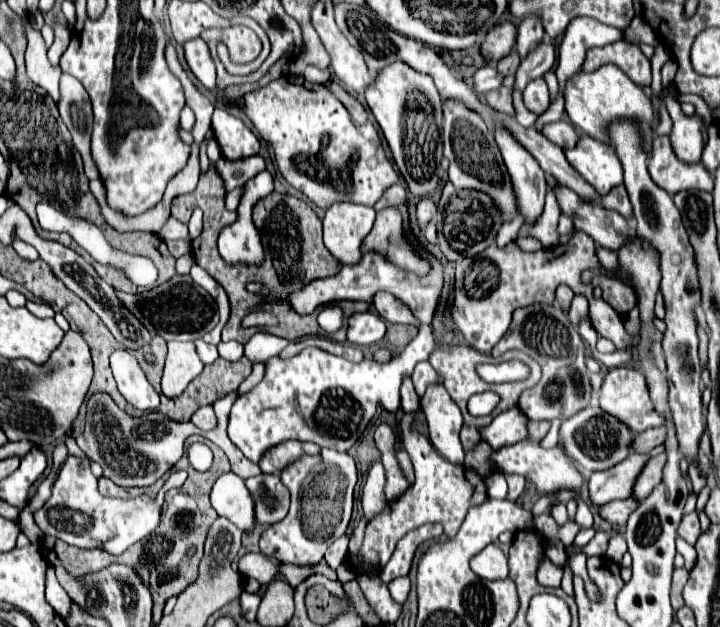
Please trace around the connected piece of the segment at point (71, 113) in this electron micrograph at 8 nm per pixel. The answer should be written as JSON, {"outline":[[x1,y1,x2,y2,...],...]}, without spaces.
{"outline":[[71,75,61,77,59,113,71,133,75,147,79,149,87,177,99,179,99,171,95,167,95,161,91,159,91,123,93,123,91,101,83,85]]}

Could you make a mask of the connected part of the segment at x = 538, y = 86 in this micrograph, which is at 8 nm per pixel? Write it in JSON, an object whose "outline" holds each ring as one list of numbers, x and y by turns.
{"outline":[[543,77,531,81,525,91,523,91,523,101,525,101,525,107,529,111,533,111,535,115,543,115,547,111,547,107,551,105,551,95,547,91,547,85,543,81]]}

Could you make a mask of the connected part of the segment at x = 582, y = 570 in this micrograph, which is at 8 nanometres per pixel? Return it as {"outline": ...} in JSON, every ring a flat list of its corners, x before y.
{"outline":[[567,549,567,565,571,567,571,571,575,575,581,575,585,579,585,583,591,587,591,579,587,575,587,555,585,553,575,553,575,551,569,551]]}

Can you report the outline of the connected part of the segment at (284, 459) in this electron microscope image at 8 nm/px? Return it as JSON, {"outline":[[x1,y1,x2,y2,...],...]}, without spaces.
{"outline":[[285,441,279,447,267,451,259,463,263,473,275,475,281,473,285,467,301,459,303,455,321,455,321,447,315,443,301,443,301,441]]}

